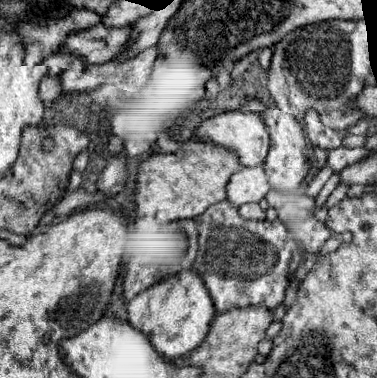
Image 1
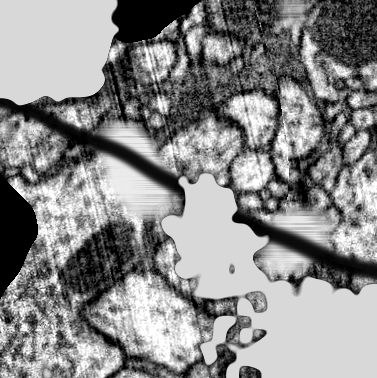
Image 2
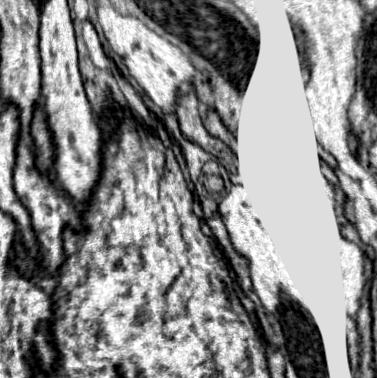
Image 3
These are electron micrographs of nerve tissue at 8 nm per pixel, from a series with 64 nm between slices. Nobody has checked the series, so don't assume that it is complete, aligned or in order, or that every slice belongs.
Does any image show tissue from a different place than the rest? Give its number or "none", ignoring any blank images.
3

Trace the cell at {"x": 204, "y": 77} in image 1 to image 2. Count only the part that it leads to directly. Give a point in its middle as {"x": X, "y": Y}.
{"x": 218, "y": 52}

